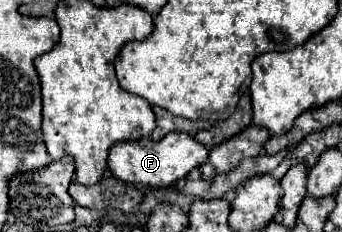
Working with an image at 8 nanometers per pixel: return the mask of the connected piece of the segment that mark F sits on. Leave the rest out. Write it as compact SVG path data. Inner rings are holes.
M171 131L161 141L141 139L141 141L125 141L113 145L113 149L109 149L109 171L113 177L131 185L171 187L177 181L181 181L191 169L205 163L207 155L209 155L207 147L197 143L191 135Z

